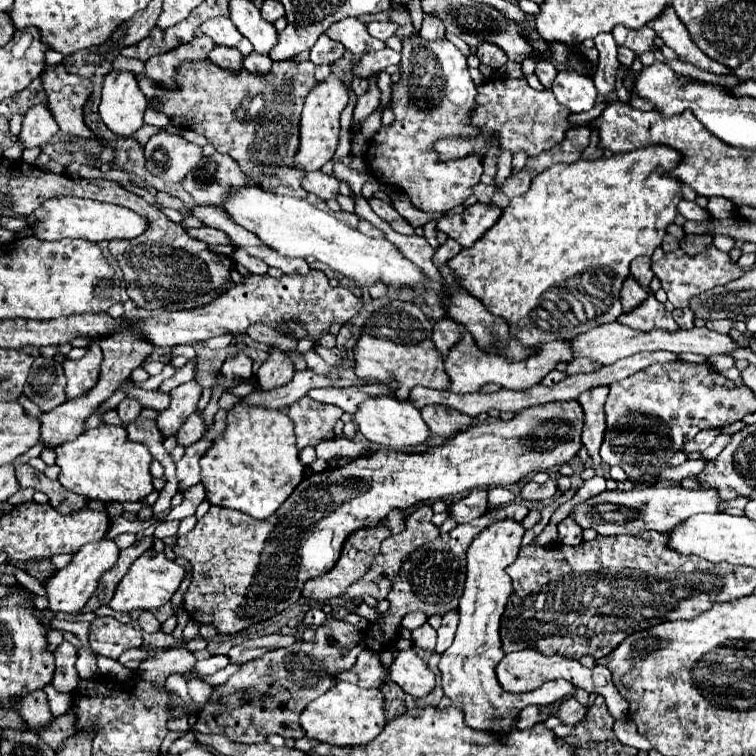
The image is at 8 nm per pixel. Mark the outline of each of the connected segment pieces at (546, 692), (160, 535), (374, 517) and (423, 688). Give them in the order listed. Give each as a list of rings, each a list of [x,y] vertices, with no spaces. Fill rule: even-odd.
[[[513,519],[497,521],[485,527],[467,549],[467,581],[465,591],[459,599],[459,627],[455,633],[453,645],[441,655],[439,669],[443,675],[443,691],[451,699],[453,707],[465,713],[465,725],[471,729],[497,733],[499,737],[511,731],[513,719],[519,711],[531,703],[547,705],[557,699],[563,699],[569,693],[575,693],[575,699],[587,707],[589,693],[575,689],[573,683],[565,679],[547,681],[539,689],[525,695],[509,695],[499,689],[495,681],[495,665],[503,659],[501,643],[499,643],[499,621],[505,611],[507,597],[513,593],[511,577],[505,573],[507,565],[511,565],[521,547],[521,539],[525,535],[525,527]]]
[[[161,521],[153,533],[153,537],[157,539],[165,539],[165,537],[173,537],[179,529],[179,521]]]
[[[555,401],[555,403],[543,403],[543,405],[535,405],[535,407],[529,407],[529,409],[523,409],[521,413],[517,413],[511,421],[503,421],[503,419],[491,419],[491,421],[485,421],[481,425],[471,425],[469,429],[457,433],[453,439],[445,441],[443,445],[439,447],[429,447],[427,451],[423,453],[403,453],[403,451],[395,451],[395,449],[377,449],[375,453],[369,453],[365,457],[357,457],[357,459],[351,459],[347,465],[341,467],[335,467],[335,469],[327,469],[323,473],[309,473],[297,487],[295,491],[287,497],[287,501],[271,515],[263,521],[263,525],[259,525],[257,519],[251,519],[247,517],[245,513],[239,513],[235,509],[227,509],[227,507],[217,507],[217,505],[211,505],[211,509],[197,521],[197,525],[193,527],[193,531],[189,531],[187,535],[179,537],[177,545],[173,547],[175,555],[177,557],[185,557],[189,563],[191,563],[191,585],[189,589],[185,591],[183,595],[183,607],[185,611],[189,613],[189,617],[197,623],[213,623],[217,627],[217,633],[221,635],[233,635],[233,633],[239,633],[255,623],[261,623],[265,619],[271,619],[275,617],[277,613],[289,609],[299,597],[301,597],[301,589],[305,585],[307,579],[313,579],[313,577],[319,577],[323,573],[327,573],[339,559],[341,555],[341,549],[343,549],[343,543],[347,541],[347,537],[359,529],[369,529],[369,527],[377,527],[379,521],[383,521],[387,517],[389,511],[393,509],[409,509],[417,503],[423,503],[423,501],[437,501],[437,499],[447,499],[447,497],[455,497],[455,495],[461,495],[465,491],[471,491],[471,489],[483,489],[483,487],[507,487],[507,485],[513,485],[513,483],[519,483],[521,479],[525,479],[529,473],[537,473],[537,471],[545,471],[545,469],[553,469],[553,467],[561,467],[563,463],[567,463],[569,459],[575,457],[575,453],[583,447],[581,443],[581,429],[583,429],[583,409],[577,401]]]
[[[399,639],[397,647],[401,647],[399,655],[389,667],[391,681],[395,681],[405,693],[415,699],[429,695],[435,687],[435,673],[413,653],[411,641]]]

